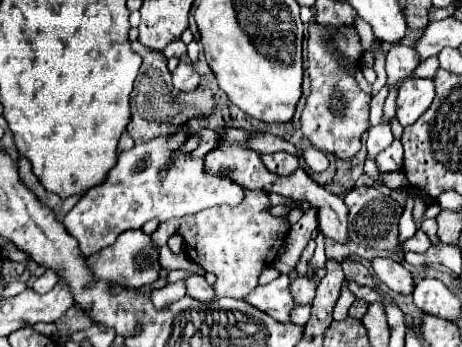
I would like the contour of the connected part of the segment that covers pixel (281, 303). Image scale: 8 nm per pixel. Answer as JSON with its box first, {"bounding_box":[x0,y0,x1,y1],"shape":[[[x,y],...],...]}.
{"bounding_box":[247,275,293,323],"shape":[[[281,275],[275,281],[267,283],[265,287],[255,287],[255,291],[251,291],[251,295],[247,295],[249,305],[265,311],[267,315],[271,315],[273,319],[287,323],[289,321],[289,313],[293,309],[293,297],[289,293],[289,277]]]}

